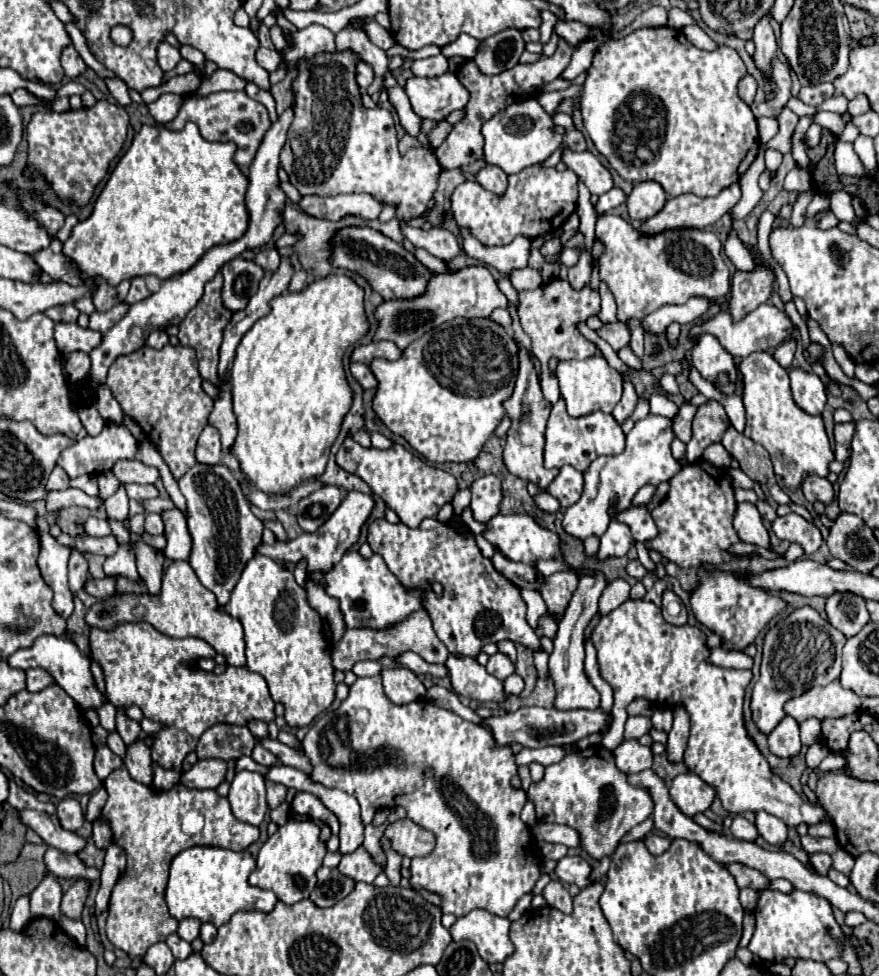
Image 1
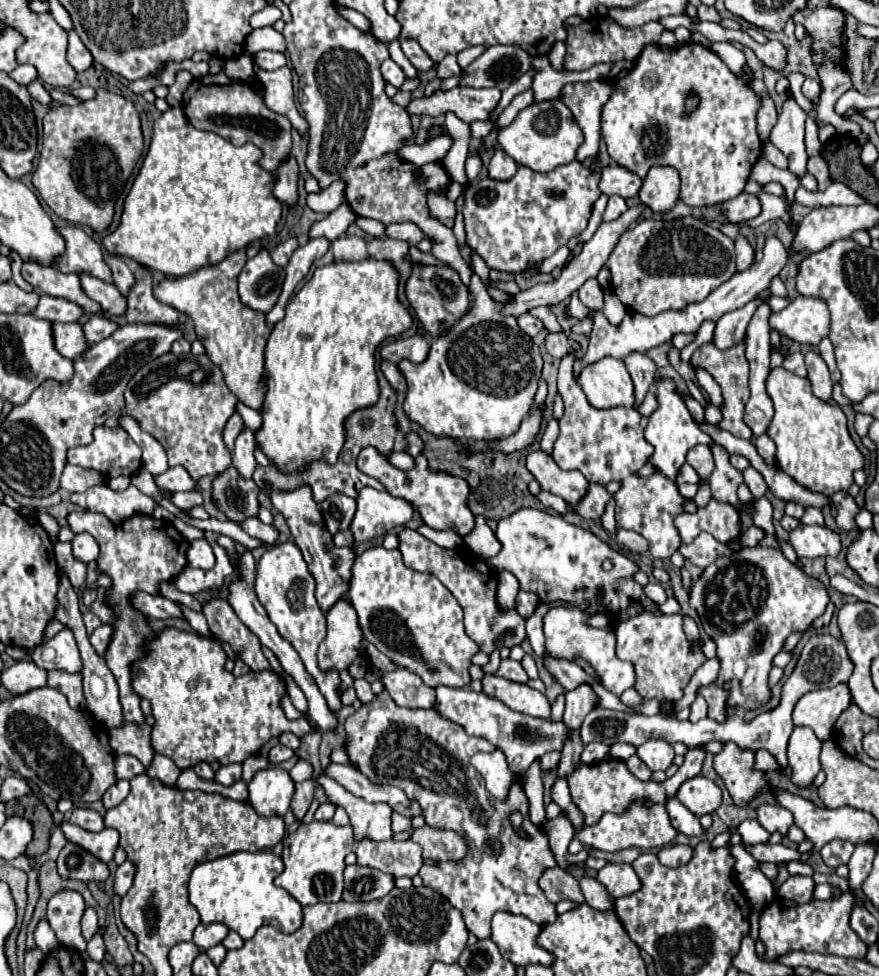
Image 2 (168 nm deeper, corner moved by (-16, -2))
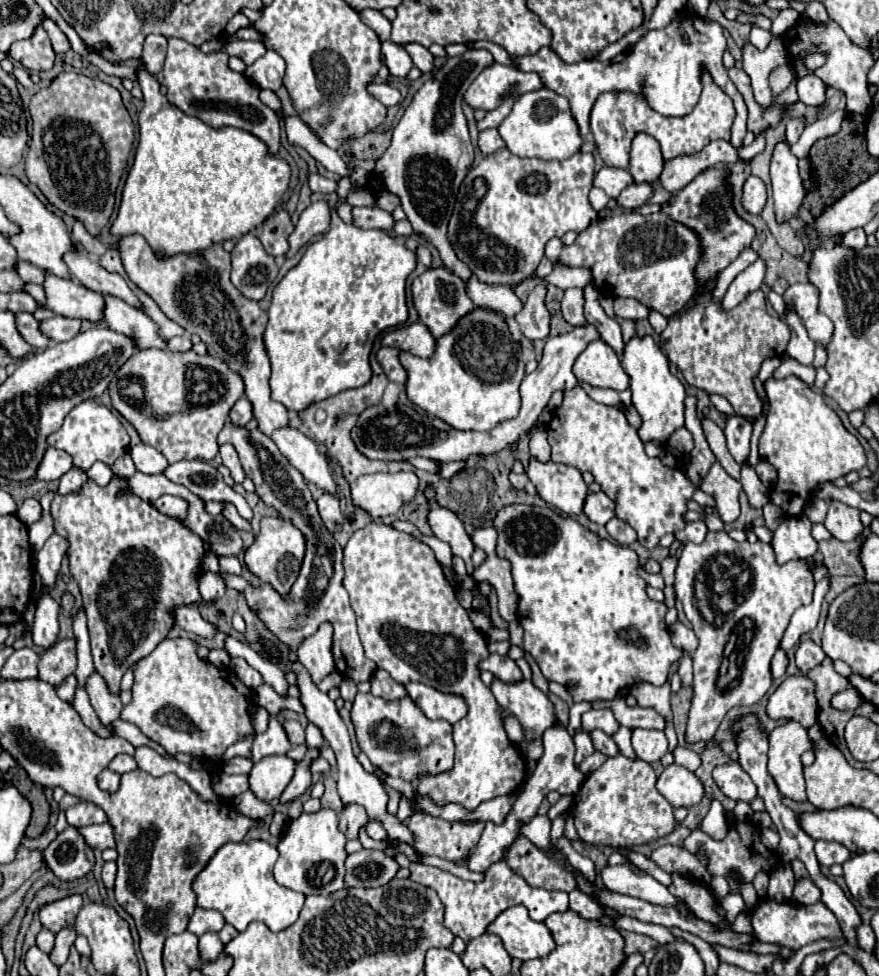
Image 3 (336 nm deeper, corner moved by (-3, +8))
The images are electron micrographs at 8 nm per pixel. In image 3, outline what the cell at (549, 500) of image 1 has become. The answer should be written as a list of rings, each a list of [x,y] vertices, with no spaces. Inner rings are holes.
[[[511,472],[511,474],[509,474],[509,480],[511,480],[511,484],[513,484],[517,490],[525,490],[527,494],[537,494],[533,482],[529,480],[529,476],[527,476],[525,472],[523,472],[523,474],[515,474],[515,472]]]

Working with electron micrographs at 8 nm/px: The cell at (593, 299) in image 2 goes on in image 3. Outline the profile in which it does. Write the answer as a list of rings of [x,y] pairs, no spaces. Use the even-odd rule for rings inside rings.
[[[581,288],[565,290],[565,296],[561,300],[561,312],[563,312],[563,318],[571,326],[587,324],[585,316],[583,316],[583,304],[585,304],[585,300],[583,300],[583,290]]]

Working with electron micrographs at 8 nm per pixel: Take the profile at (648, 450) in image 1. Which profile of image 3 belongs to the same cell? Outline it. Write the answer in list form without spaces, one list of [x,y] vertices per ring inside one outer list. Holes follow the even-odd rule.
[[[645,334],[645,336],[633,336],[629,342],[625,342],[623,348],[623,368],[631,376],[631,400],[637,412],[643,418],[643,426],[639,428],[639,436],[643,442],[647,440],[661,440],[665,442],[673,430],[683,426],[683,400],[685,400],[685,388],[677,376],[669,372],[669,360],[657,346],[657,342]]]

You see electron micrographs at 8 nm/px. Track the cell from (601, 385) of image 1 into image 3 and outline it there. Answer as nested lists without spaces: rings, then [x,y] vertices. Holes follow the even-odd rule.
[[[593,340],[579,354],[573,366],[573,374],[591,386],[611,390],[629,388],[629,376],[621,366],[621,360],[609,344],[603,344],[603,340]]]

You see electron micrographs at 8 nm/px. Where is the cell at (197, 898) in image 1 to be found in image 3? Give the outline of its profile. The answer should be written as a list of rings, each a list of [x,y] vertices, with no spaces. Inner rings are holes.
[[[263,840],[229,842],[217,850],[207,868],[193,882],[197,894],[197,906],[219,910],[227,924],[243,932],[251,922],[263,922],[273,932],[281,932],[297,922],[305,902],[305,894],[291,888],[283,888],[273,878],[273,864],[277,860],[277,848]]]

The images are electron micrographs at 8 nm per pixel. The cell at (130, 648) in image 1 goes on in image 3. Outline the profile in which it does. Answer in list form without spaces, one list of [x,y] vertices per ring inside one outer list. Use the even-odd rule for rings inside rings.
[[[167,638],[149,656],[139,660],[137,670],[135,670],[133,700],[123,708],[121,720],[127,720],[127,722],[139,726],[145,736],[149,736],[153,742],[161,744],[167,752],[183,752],[193,758],[201,758],[205,762],[219,766],[225,750],[241,736],[247,736],[249,732],[253,732],[251,718],[247,714],[251,690],[243,682],[239,682],[237,676],[233,682],[217,666],[213,666],[205,660],[199,660],[195,654],[195,648],[197,648],[197,644],[193,640]]]

